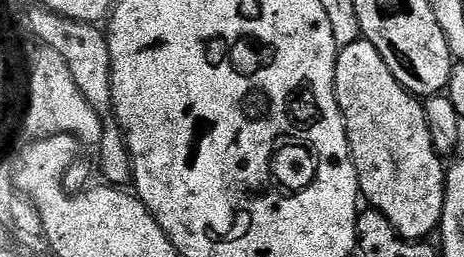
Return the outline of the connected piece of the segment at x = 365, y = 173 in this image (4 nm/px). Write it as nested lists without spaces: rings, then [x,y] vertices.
[[[364,38],[348,44],[337,54],[335,66],[335,94],[339,102],[339,110],[345,119],[345,129],[349,139],[349,149],[357,171],[357,185],[370,209],[376,210],[395,226],[397,233],[405,240],[424,241],[429,235],[436,233],[441,227],[443,208],[445,206],[445,174],[446,165],[441,165],[442,153],[437,151],[433,141],[433,132],[425,117],[424,103],[391,74],[387,62]]]

